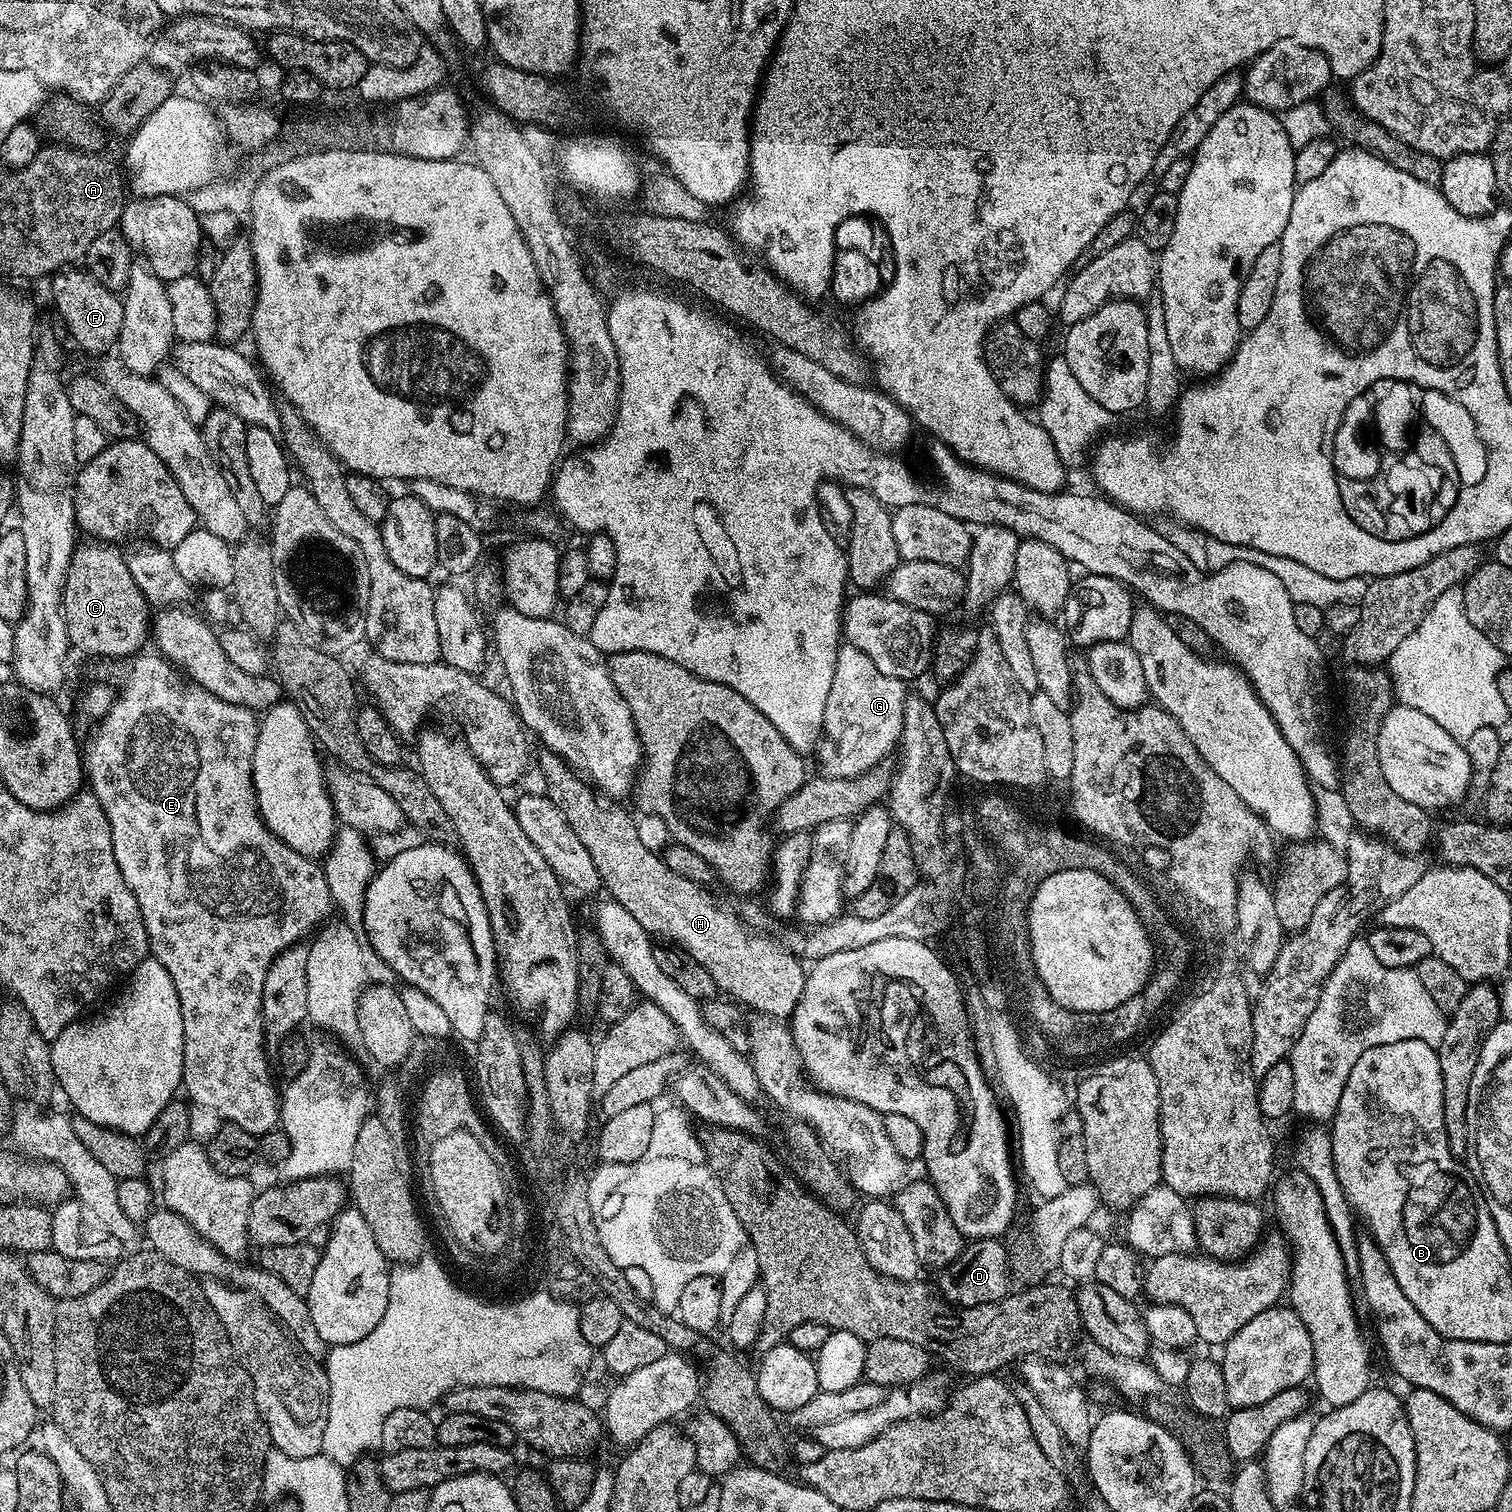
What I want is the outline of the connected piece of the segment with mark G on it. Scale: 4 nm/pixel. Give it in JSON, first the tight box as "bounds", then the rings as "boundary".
{"bounds":[814,642,910,778],"boundary":[[[844,642],[836,651],[833,681],[830,682],[830,694],[826,697],[826,710],[822,718],[820,743],[814,749],[814,757],[820,763],[819,771],[825,776],[834,778],[854,778],[880,763],[889,755],[888,751],[895,749],[900,741],[900,731],[903,728],[903,710],[910,692],[906,690],[905,681],[890,678],[862,654],[853,644]]]}

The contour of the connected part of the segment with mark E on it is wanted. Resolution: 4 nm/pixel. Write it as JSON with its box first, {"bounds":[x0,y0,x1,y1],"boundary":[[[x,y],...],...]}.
{"bounds":[82,654,334,1138],"boundary":[[[137,654],[131,657],[132,669],[124,680],[124,689],[115,693],[110,710],[104,719],[95,725],[96,733],[93,734],[88,748],[86,744],[83,749],[82,764],[86,769],[87,783],[88,780],[92,783],[89,784],[90,791],[98,798],[106,818],[109,819],[114,860],[122,870],[122,878],[125,879],[126,886],[136,895],[138,906],[141,908],[142,922],[146,926],[151,955],[158,962],[162,962],[162,966],[166,966],[170,978],[174,978],[174,990],[178,990],[184,1031],[183,1091],[185,1093],[188,1091],[187,1099],[192,1104],[211,1106],[213,1110],[218,1110],[221,1121],[242,1126],[242,1130],[259,1138],[279,1125],[281,1097],[278,1084],[276,1088],[275,1082],[272,1081],[274,1068],[270,1063],[270,1052],[267,1052],[269,1049],[264,1038],[262,982],[266,982],[266,970],[270,970],[270,962],[277,954],[285,952],[288,945],[301,943],[305,938],[311,937],[329,919],[327,916],[334,912],[332,896],[324,877],[323,867],[313,857],[298,854],[298,850],[283,844],[265,826],[264,819],[260,816],[252,781],[258,727],[257,713],[250,711],[249,708],[226,702],[214,694],[205,692],[199,686],[180,684],[179,678],[172,673],[175,672],[173,665],[169,664],[163,656],[144,655]]]}

